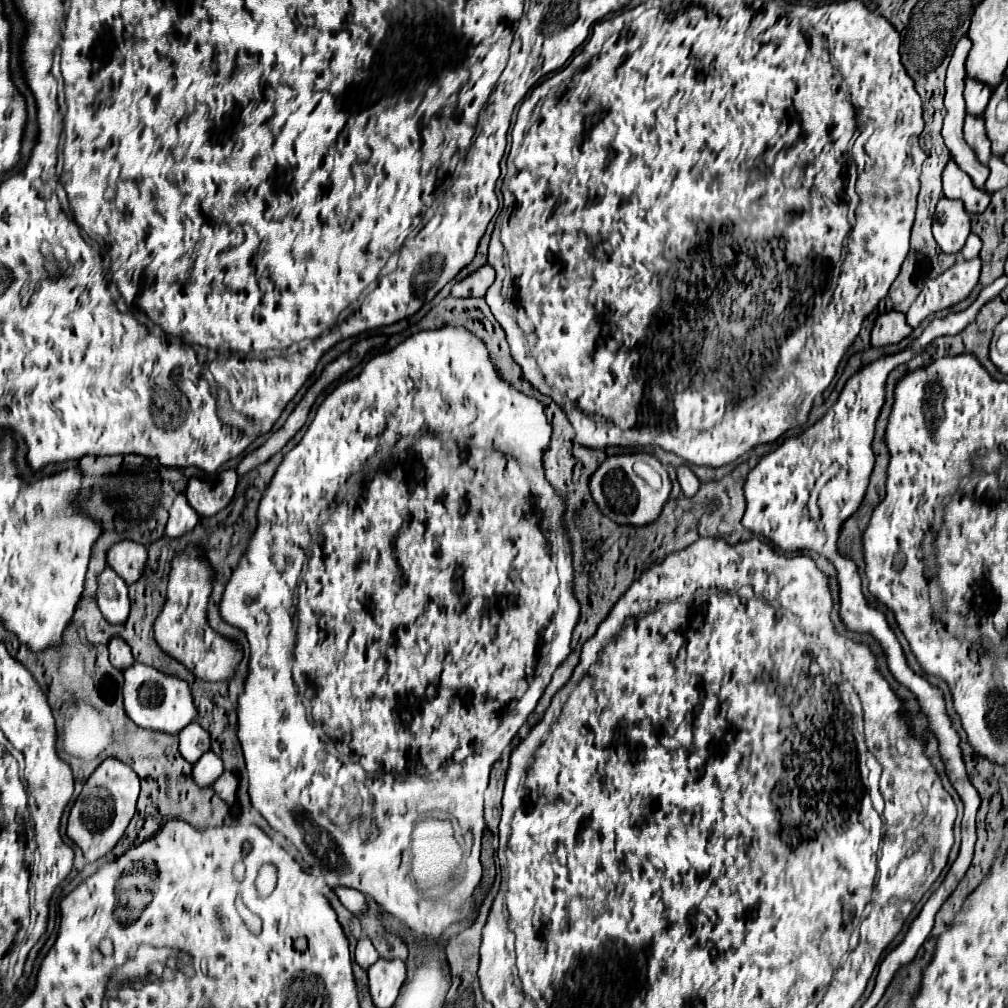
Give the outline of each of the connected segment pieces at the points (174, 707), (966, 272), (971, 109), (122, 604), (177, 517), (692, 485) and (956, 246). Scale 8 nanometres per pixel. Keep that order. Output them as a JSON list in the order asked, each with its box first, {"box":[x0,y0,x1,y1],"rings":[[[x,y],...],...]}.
[{"box":[122,663,198,735],"rings":[[[134,663],[124,671],[122,697],[124,697],[124,711],[134,719],[138,727],[144,729],[178,735],[188,723],[194,723],[198,717],[190,685],[184,679],[164,675],[154,667],[146,667],[142,663]]]},{"box":[906,257,982,329],"rings":[[[958,257],[956,263],[948,271],[944,271],[940,277],[932,279],[932,281],[928,281],[906,313],[910,327],[916,329],[920,325],[920,321],[924,317],[928,317],[930,313],[948,309],[948,307],[960,303],[962,299],[966,299],[978,283],[980,265],[982,265],[980,259],[966,261],[966,259]]]},{"box":[964,77,992,115],"rings":[[[966,77],[966,91],[964,91],[964,99],[966,99],[966,111],[972,115],[984,115],[984,107],[990,101],[992,95],[992,87],[988,87],[986,83],[980,83],[978,79]]]},{"box":[96,567,130,625],"rings":[[[106,567],[98,577],[98,593],[96,593],[98,607],[104,619],[110,625],[124,625],[130,613],[130,599],[128,599],[128,585]]]},{"box":[166,493,198,539],"rings":[[[180,493],[174,499],[174,505],[170,509],[170,519],[168,519],[168,525],[166,525],[166,535],[170,539],[180,539],[188,531],[192,531],[196,527],[196,523],[198,523],[196,511],[188,505],[184,493]]]},{"box":[678,465,700,497],"rings":[[[684,465],[678,467],[678,481],[680,481],[680,487],[682,487],[686,497],[696,495],[696,491],[700,487],[700,481],[698,481],[698,477],[688,467],[684,467]]]},{"box":[934,199,970,253],"rings":[[[940,199],[938,207],[936,207],[936,215],[934,215],[934,239],[940,245],[940,249],[944,253],[958,253],[966,239],[970,235],[970,217],[964,211],[964,203],[960,201],[950,201],[950,199]]]}]

